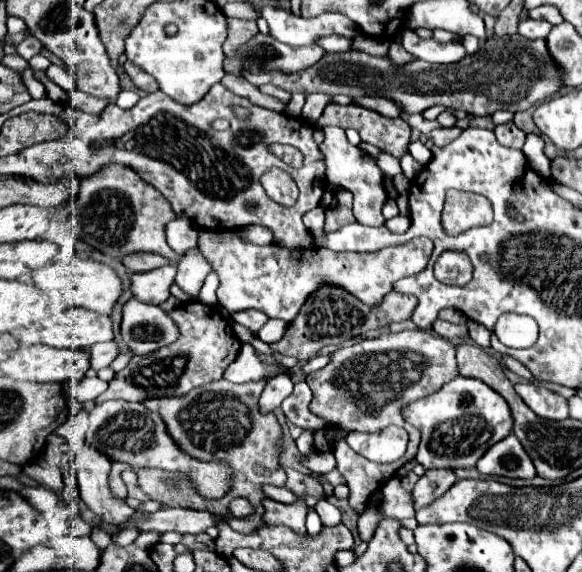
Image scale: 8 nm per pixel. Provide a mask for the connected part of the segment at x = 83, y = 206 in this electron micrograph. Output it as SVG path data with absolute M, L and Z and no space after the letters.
M107 165L85 177L81 181L79 197L63 205L63 209L77 213L85 241L117 259L135 251L151 251L167 257L171 263L177 263L181 255L173 253L165 241L165 223L175 219L175 213L169 201L149 183L145 183L133 169L127 165Z

